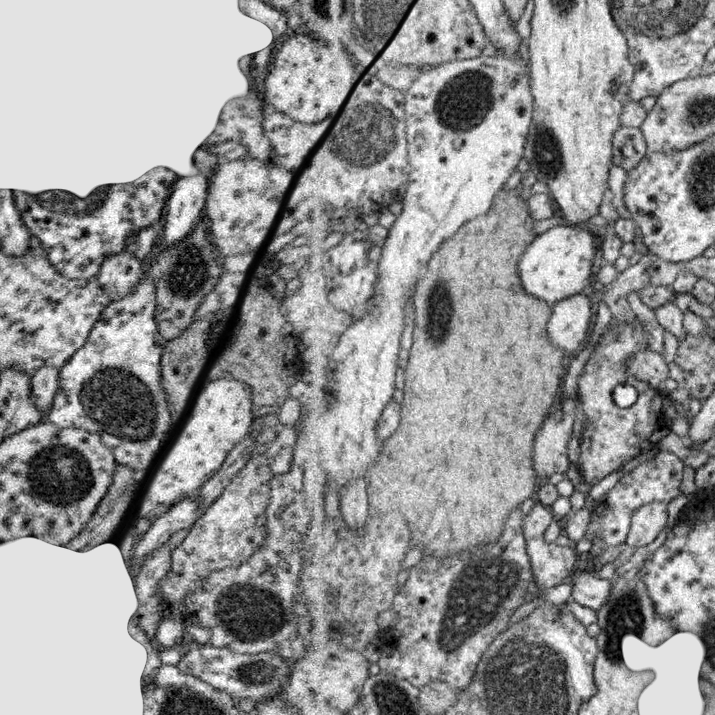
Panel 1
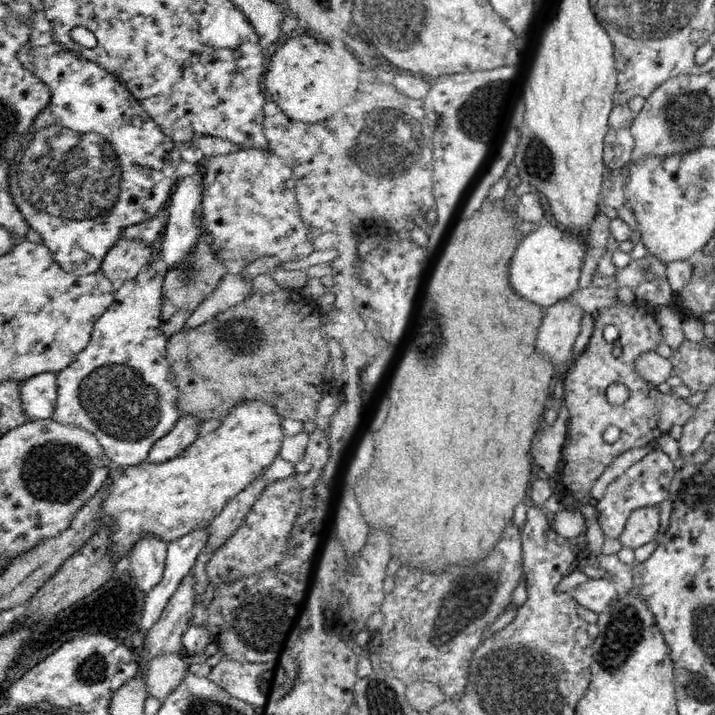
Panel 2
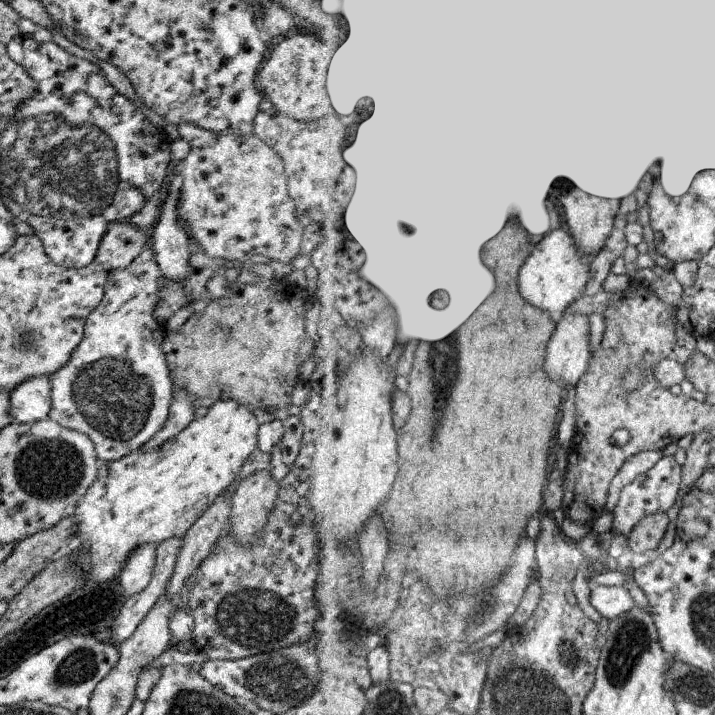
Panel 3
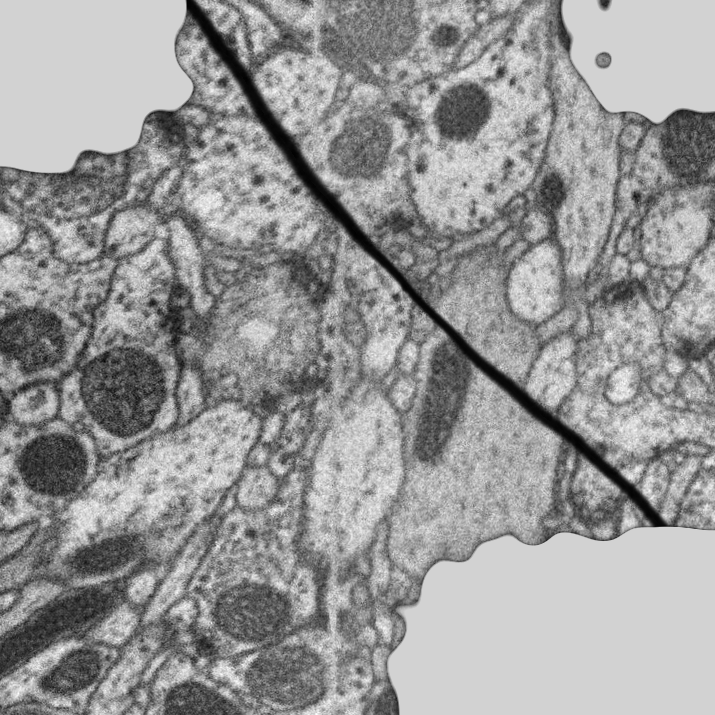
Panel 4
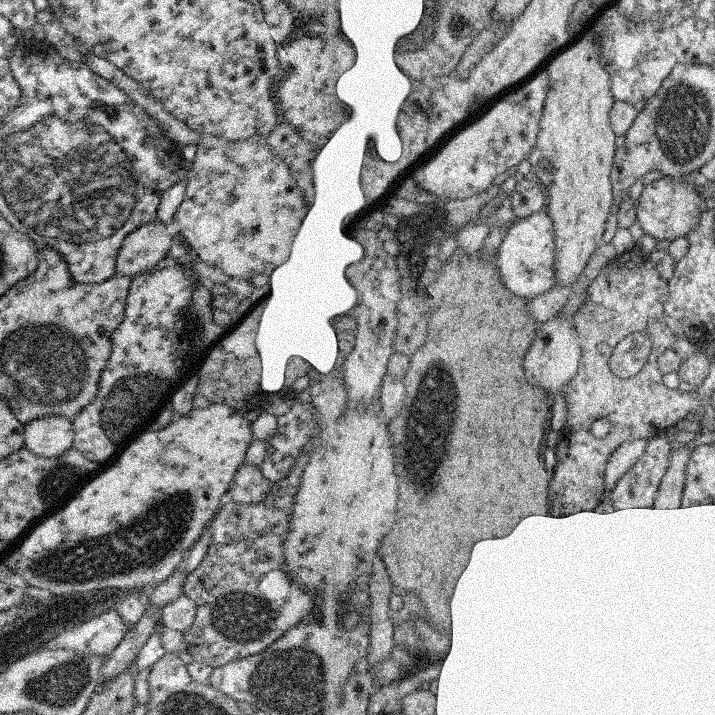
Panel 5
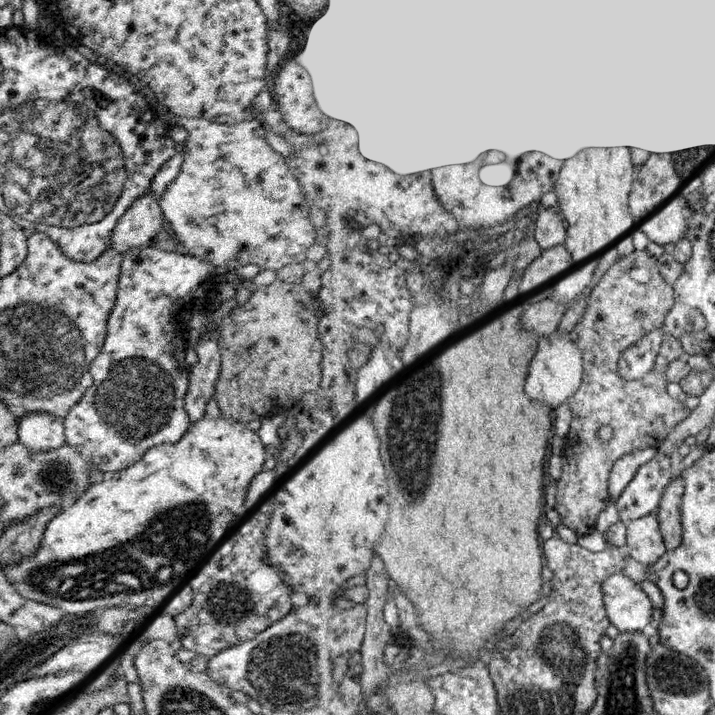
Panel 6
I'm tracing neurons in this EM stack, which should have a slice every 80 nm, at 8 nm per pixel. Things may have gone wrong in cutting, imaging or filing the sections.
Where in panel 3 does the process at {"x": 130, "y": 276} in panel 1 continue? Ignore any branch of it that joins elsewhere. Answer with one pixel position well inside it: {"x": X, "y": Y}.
{"x": 121, "y": 243}

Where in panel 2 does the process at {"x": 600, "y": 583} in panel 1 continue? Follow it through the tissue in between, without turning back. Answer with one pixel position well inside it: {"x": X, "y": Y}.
{"x": 597, "y": 594}

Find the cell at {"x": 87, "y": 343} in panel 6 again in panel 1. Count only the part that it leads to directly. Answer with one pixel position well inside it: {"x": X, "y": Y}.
{"x": 30, "y": 316}

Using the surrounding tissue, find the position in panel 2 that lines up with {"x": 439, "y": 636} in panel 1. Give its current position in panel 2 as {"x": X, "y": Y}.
{"x": 428, "y": 634}

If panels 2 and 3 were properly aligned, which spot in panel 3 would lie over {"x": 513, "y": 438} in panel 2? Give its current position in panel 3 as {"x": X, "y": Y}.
{"x": 527, "y": 443}

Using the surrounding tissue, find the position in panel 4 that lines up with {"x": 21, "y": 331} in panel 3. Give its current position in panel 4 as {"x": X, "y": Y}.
{"x": 25, "y": 328}

